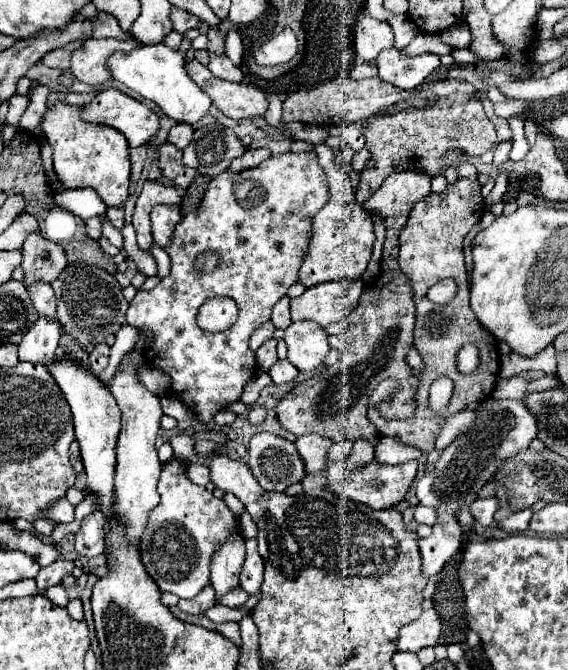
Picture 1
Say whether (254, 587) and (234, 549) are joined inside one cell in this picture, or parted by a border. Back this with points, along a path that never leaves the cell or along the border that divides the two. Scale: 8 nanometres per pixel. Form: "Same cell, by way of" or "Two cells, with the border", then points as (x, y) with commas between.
Two cells, with the border (240, 586), (239, 576), (245, 559), (245, 540)

